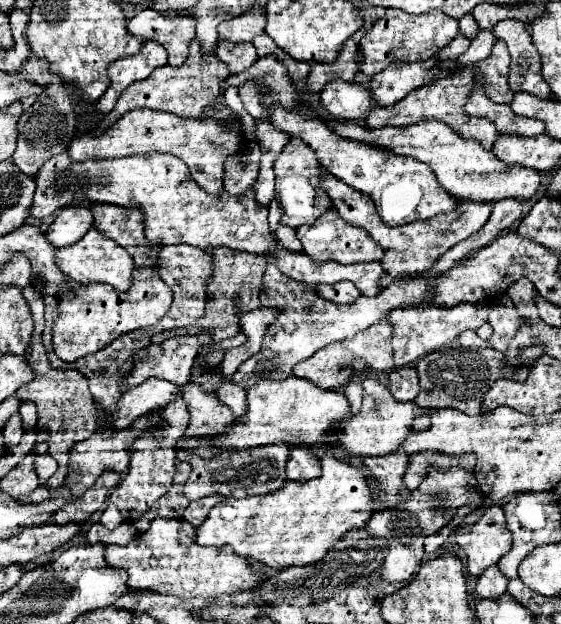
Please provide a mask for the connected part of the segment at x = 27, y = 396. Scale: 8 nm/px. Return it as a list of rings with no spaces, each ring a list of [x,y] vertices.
[[[32,285],[24,287],[24,299],[30,305],[32,311],[32,319],[34,319],[34,333],[32,333],[32,341],[28,345],[28,353],[24,355],[28,359],[28,363],[32,365],[32,369],[36,371],[36,377],[32,383],[20,387],[16,393],[20,397],[20,401],[34,401],[38,407],[38,427],[40,431],[48,437],[48,455],[54,457],[58,461],[58,471],[52,475],[52,485],[58,487],[62,485],[62,479],[66,475],[66,463],[68,463],[68,449],[76,443],[76,441],[84,441],[88,437],[92,437],[98,429],[100,429],[100,411],[96,409],[96,403],[90,395],[88,389],[88,381],[84,379],[82,373],[78,371],[64,371],[64,369],[52,369],[48,359],[46,359],[46,351],[42,345],[42,329],[44,329],[44,301],[42,301],[42,293],[38,289],[34,289]]]

